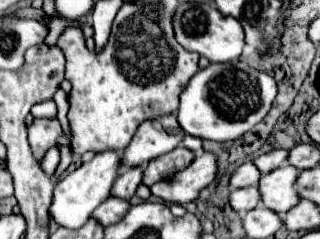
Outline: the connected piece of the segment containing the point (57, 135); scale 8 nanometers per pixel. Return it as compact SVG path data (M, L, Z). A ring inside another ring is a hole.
M55 117L53 119L35 119L27 127L27 133L29 133L29 145L31 145L35 159L41 159L45 155L45 151L57 143L63 143L63 145L69 143L61 129L61 123L57 123Z

